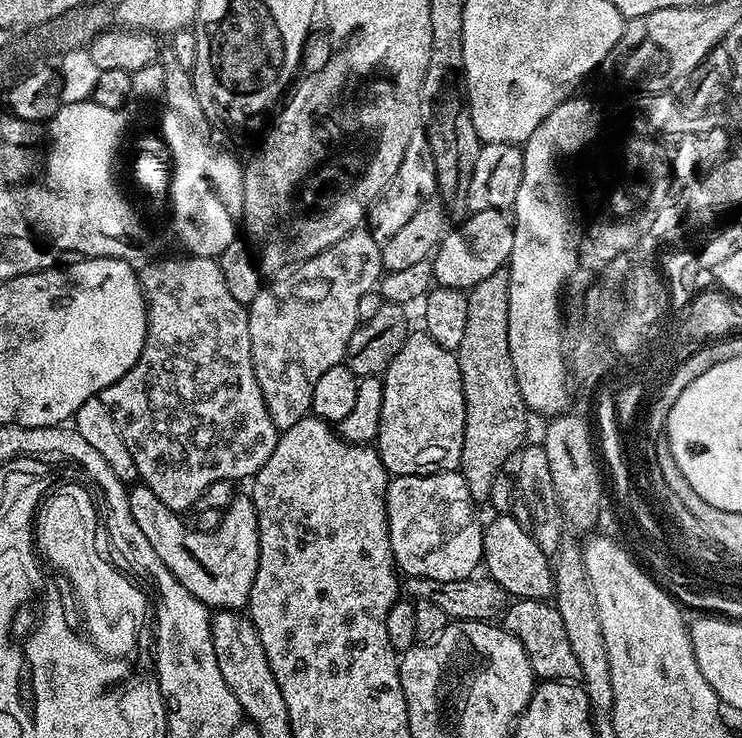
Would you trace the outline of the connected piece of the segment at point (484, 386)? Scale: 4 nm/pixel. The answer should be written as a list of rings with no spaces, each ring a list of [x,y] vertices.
[[[502,267],[490,278],[467,289],[466,334],[454,349],[462,374],[462,394],[466,422],[462,438],[462,458],[459,472],[466,478],[466,486],[473,500],[487,501],[494,486],[494,478],[505,471],[504,463],[515,457],[525,443],[530,413],[518,390],[514,362],[510,362],[510,286],[508,269]]]

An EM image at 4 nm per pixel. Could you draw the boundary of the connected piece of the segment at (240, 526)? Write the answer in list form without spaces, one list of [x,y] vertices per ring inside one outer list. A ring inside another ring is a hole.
[[[140,482],[128,488],[128,501],[130,502],[130,515],[134,517],[134,523],[138,530],[146,534],[150,546],[154,546],[154,554],[166,562],[170,574],[205,604],[209,610],[244,610],[247,609],[250,590],[254,586],[254,578],[258,570],[258,514],[254,510],[254,502],[251,495],[240,494],[233,500],[229,508],[224,509],[224,520],[213,532],[197,532],[195,527],[184,528],[181,513],[170,510],[154,490]]]

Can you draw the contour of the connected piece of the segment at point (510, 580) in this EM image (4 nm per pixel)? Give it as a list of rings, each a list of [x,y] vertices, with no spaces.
[[[496,514],[493,520],[483,525],[484,530],[484,558],[483,567],[488,567],[487,575],[509,596],[518,600],[548,600],[554,592],[554,568],[550,563],[550,556],[539,548],[533,533],[523,528],[512,514]]]

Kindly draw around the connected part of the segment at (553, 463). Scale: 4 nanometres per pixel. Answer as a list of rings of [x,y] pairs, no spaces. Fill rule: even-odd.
[[[574,414],[553,416],[545,423],[548,425],[544,428],[542,445],[550,464],[554,494],[557,496],[557,506],[560,507],[560,519],[563,521],[563,527],[569,533],[572,531],[574,535],[583,537],[597,527],[598,512],[602,508],[601,503],[594,500],[589,491],[584,492],[584,484],[588,476],[599,475],[602,468],[600,464],[596,465],[598,452],[594,447],[593,429],[588,429],[588,424],[582,417],[570,415]],[[592,444],[594,449],[592,449]],[[583,532],[588,533],[583,534]]]

